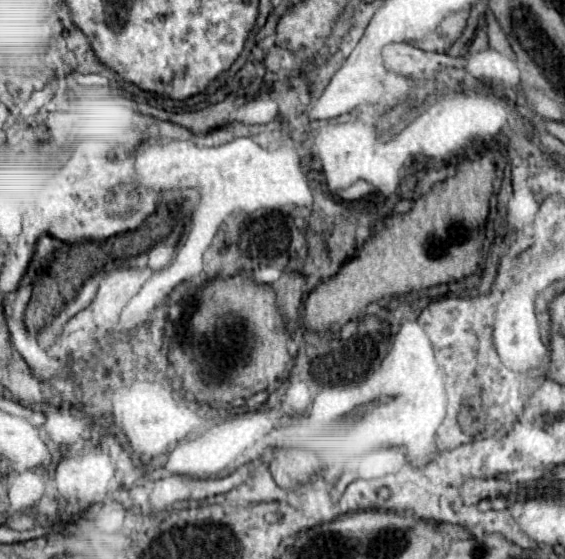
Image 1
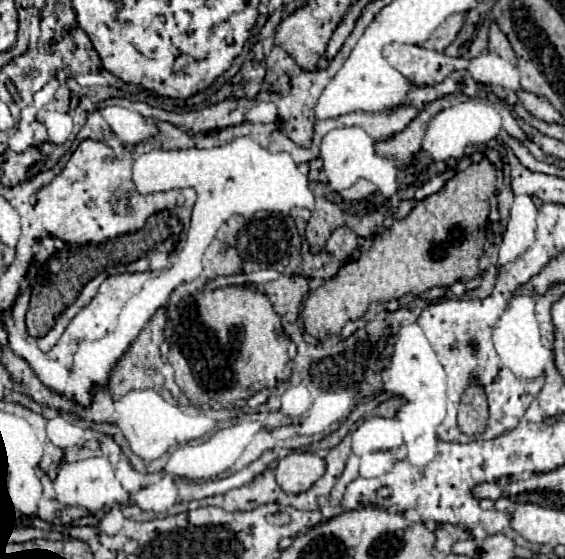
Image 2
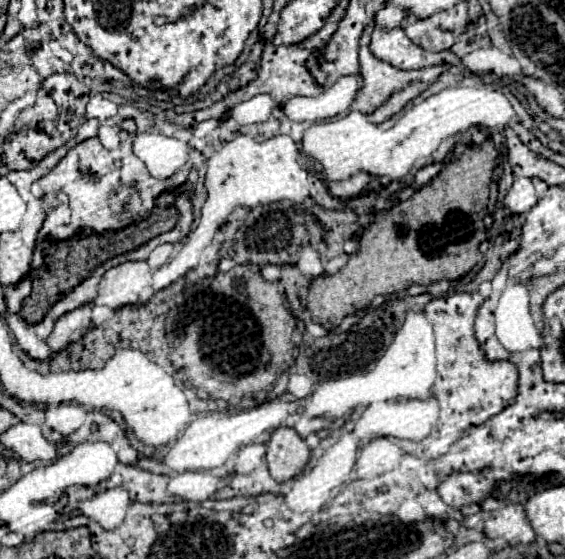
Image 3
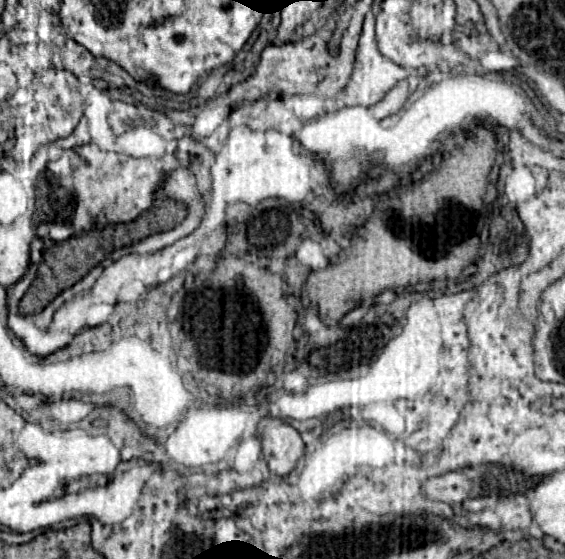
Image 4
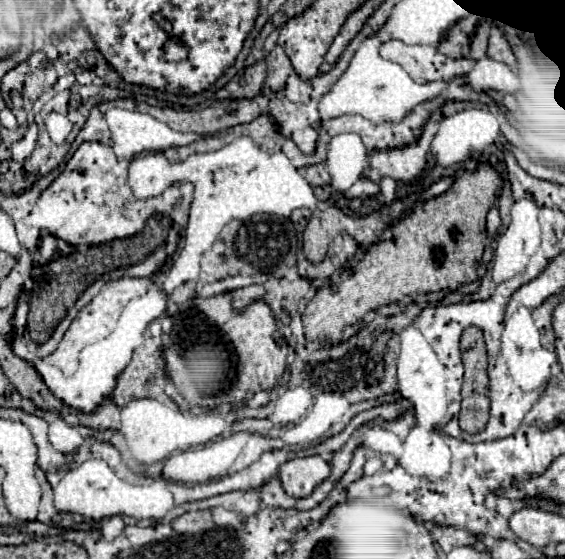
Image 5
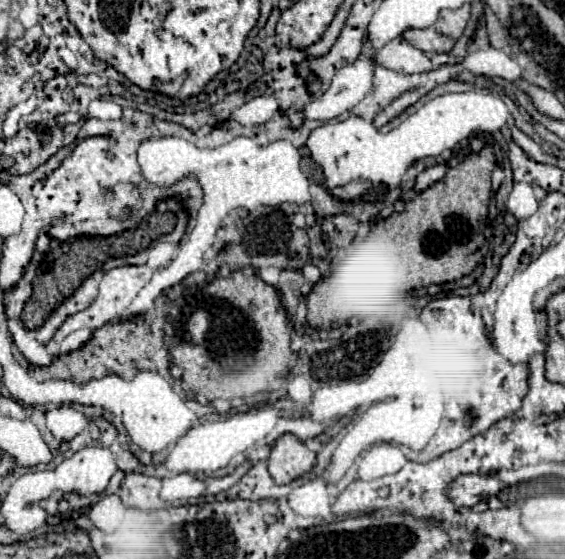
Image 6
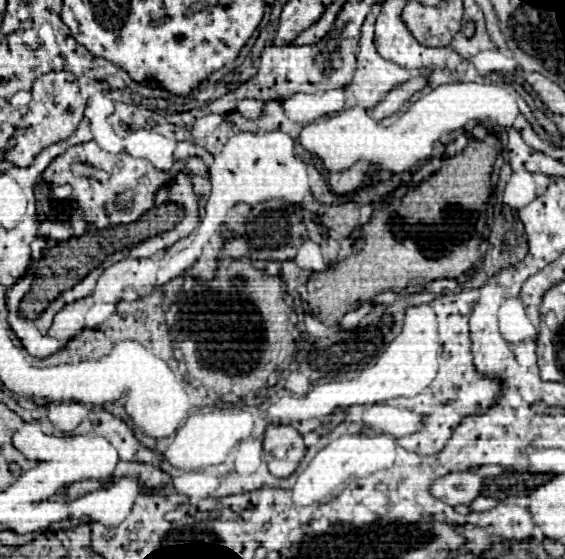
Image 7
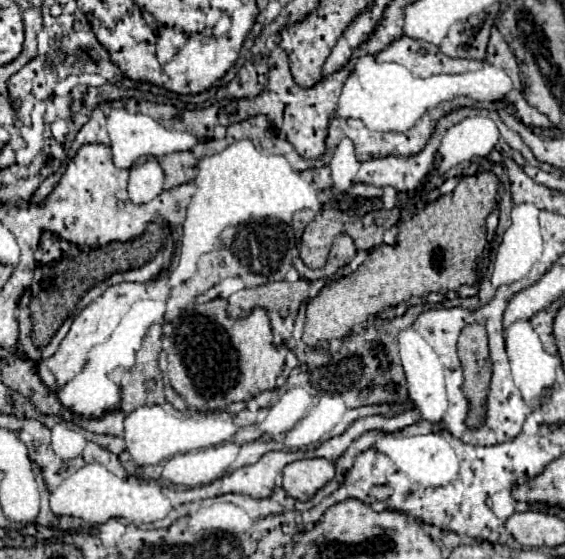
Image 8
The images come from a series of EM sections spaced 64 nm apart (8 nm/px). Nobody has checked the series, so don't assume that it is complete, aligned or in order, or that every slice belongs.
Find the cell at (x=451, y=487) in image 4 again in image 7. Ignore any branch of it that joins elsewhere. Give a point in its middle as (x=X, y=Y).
(x=457, y=489)

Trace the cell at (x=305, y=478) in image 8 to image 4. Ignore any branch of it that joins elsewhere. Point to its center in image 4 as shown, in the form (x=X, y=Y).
(x=283, y=446)

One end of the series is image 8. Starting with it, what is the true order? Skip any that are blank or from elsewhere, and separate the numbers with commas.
8, 5, 2, 1, 6, 3, 7, 4

